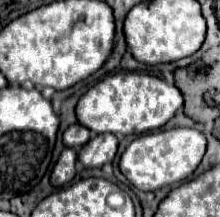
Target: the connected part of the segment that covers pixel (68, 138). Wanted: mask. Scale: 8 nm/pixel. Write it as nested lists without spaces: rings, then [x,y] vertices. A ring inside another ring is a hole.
[[[71,124],[63,132],[63,144],[69,146],[69,148],[75,148],[75,150],[79,150],[89,138],[91,138],[91,132],[81,124]]]

